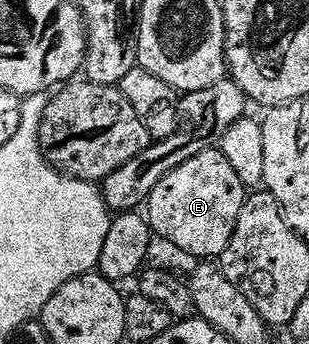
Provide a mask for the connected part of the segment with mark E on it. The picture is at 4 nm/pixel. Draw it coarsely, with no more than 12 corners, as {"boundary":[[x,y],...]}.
{"boundary":[[202,149],[155,185],[149,230],[213,261],[247,188]]}

